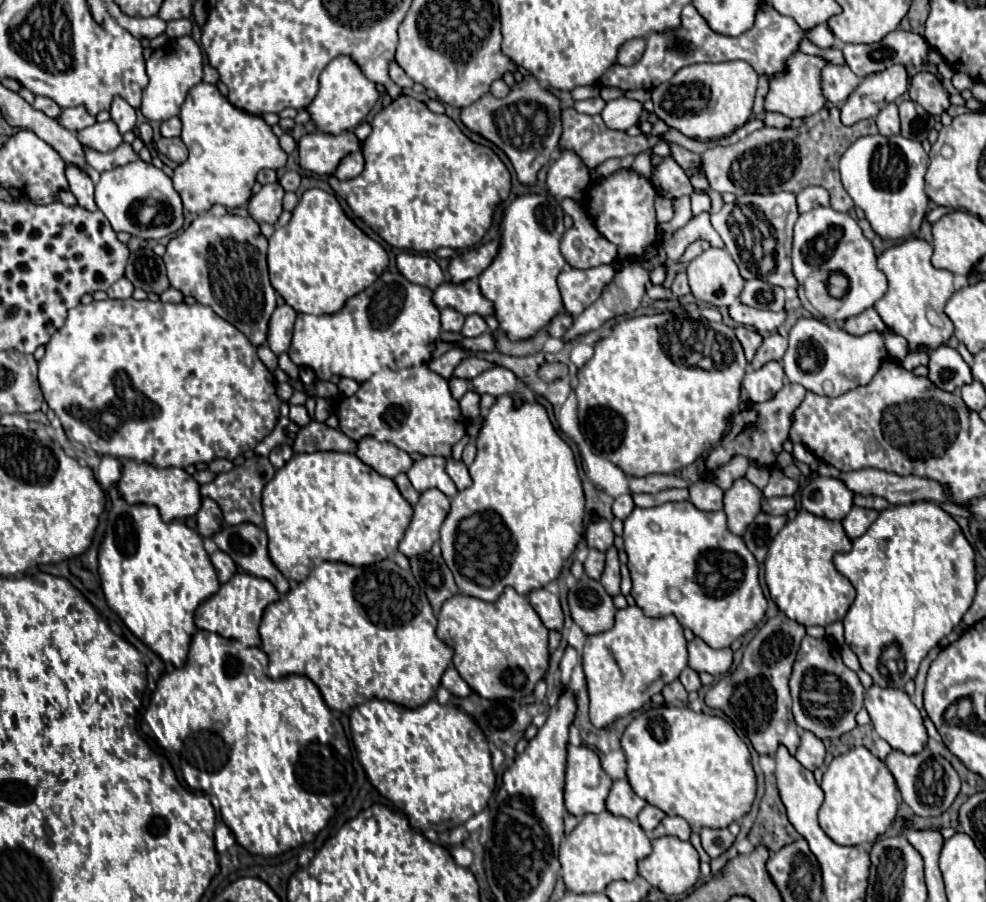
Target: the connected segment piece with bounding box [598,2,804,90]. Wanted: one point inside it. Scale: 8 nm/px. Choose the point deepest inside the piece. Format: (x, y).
(774, 37)

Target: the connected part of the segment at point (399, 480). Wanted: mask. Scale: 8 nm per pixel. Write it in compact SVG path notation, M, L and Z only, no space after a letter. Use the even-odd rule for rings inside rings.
M400 474L400 476L396 476L394 478L394 482L396 482L396 486L398 486L398 490L400 490L400 494L414 506L416 502L418 502L418 492L412 488L412 484L410 484L410 480L408 480L408 476L406 474Z

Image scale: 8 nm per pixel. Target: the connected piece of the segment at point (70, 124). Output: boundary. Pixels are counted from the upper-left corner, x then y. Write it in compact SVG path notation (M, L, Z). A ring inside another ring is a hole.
M76 106L76 108L66 108L66 110L62 110L62 116L58 118L58 122L64 126L64 128L68 128L68 130L80 130L80 128L88 128L88 126L92 126L92 124L96 124L96 118L86 110L86 108L80 108L80 106Z

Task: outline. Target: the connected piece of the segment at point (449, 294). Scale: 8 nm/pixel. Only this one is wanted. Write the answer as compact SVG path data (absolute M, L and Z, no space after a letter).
M468 280L464 284L444 282L434 290L434 304L442 308L454 308L464 316L496 316L494 304L480 292L478 280Z

